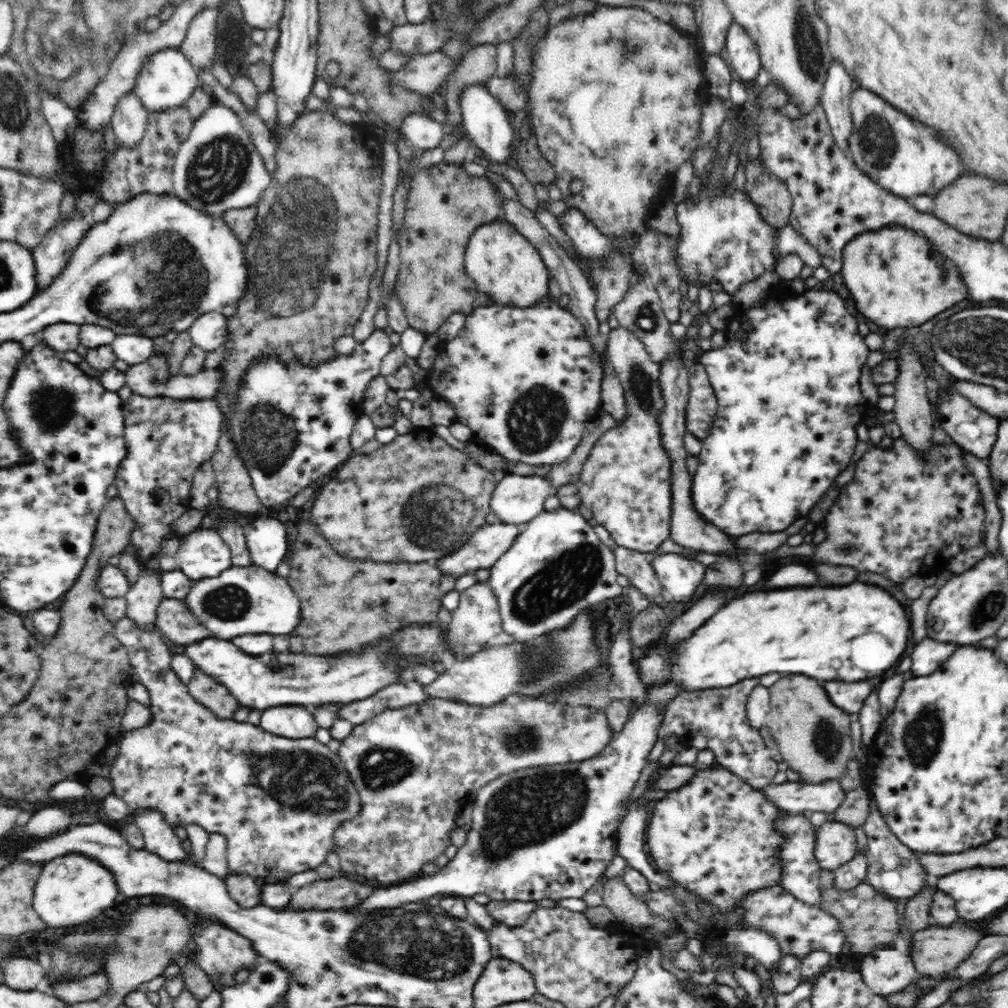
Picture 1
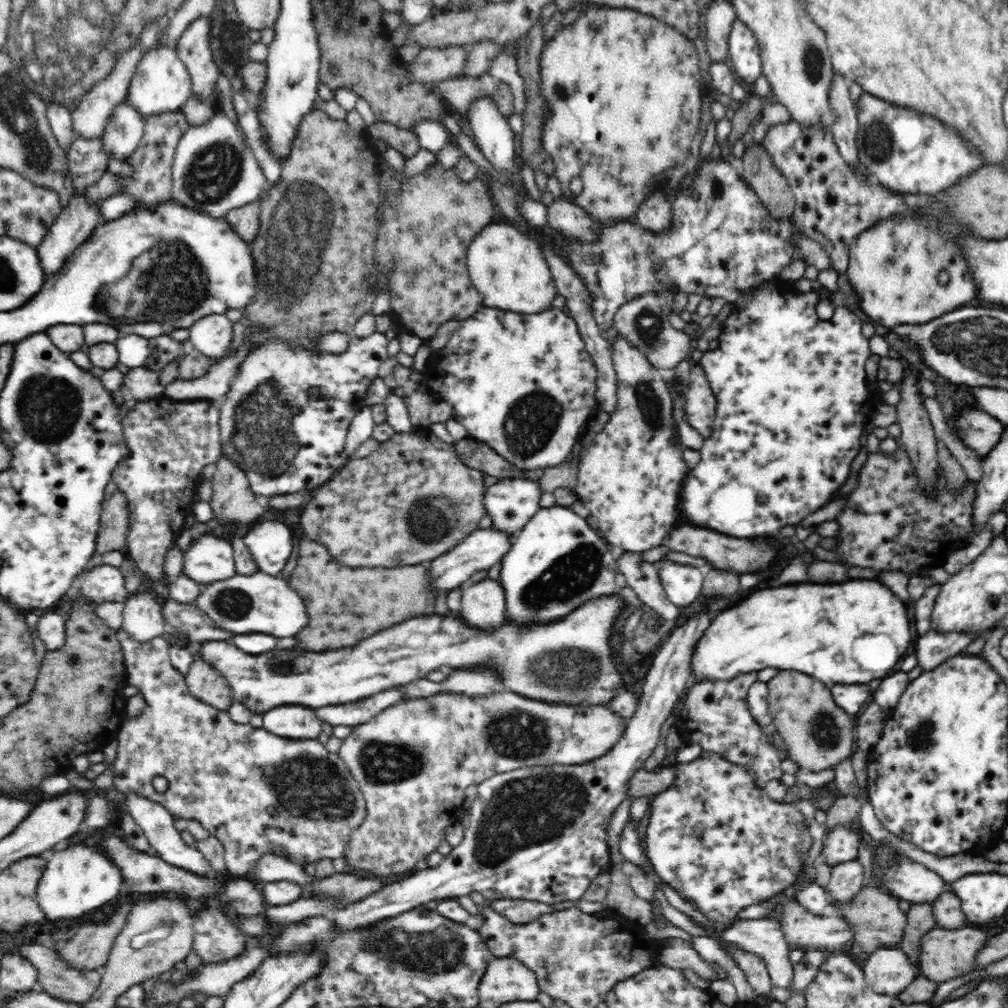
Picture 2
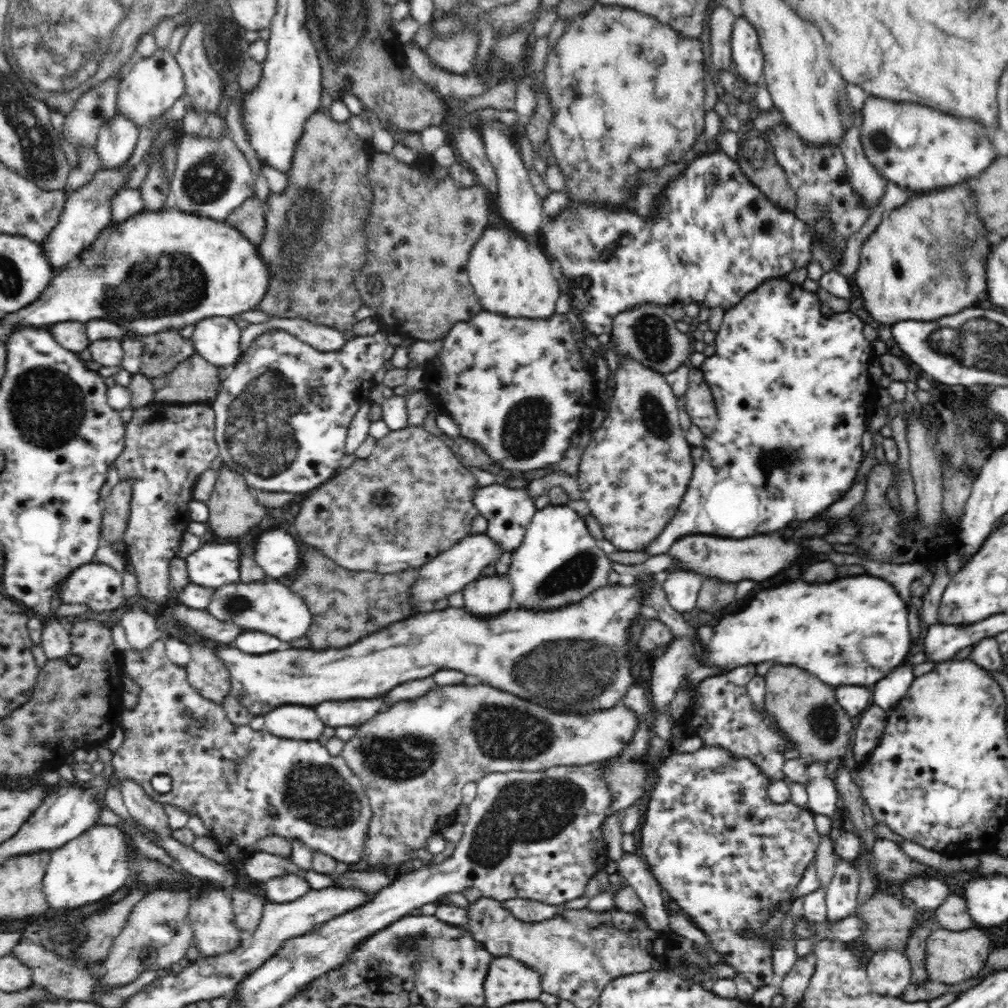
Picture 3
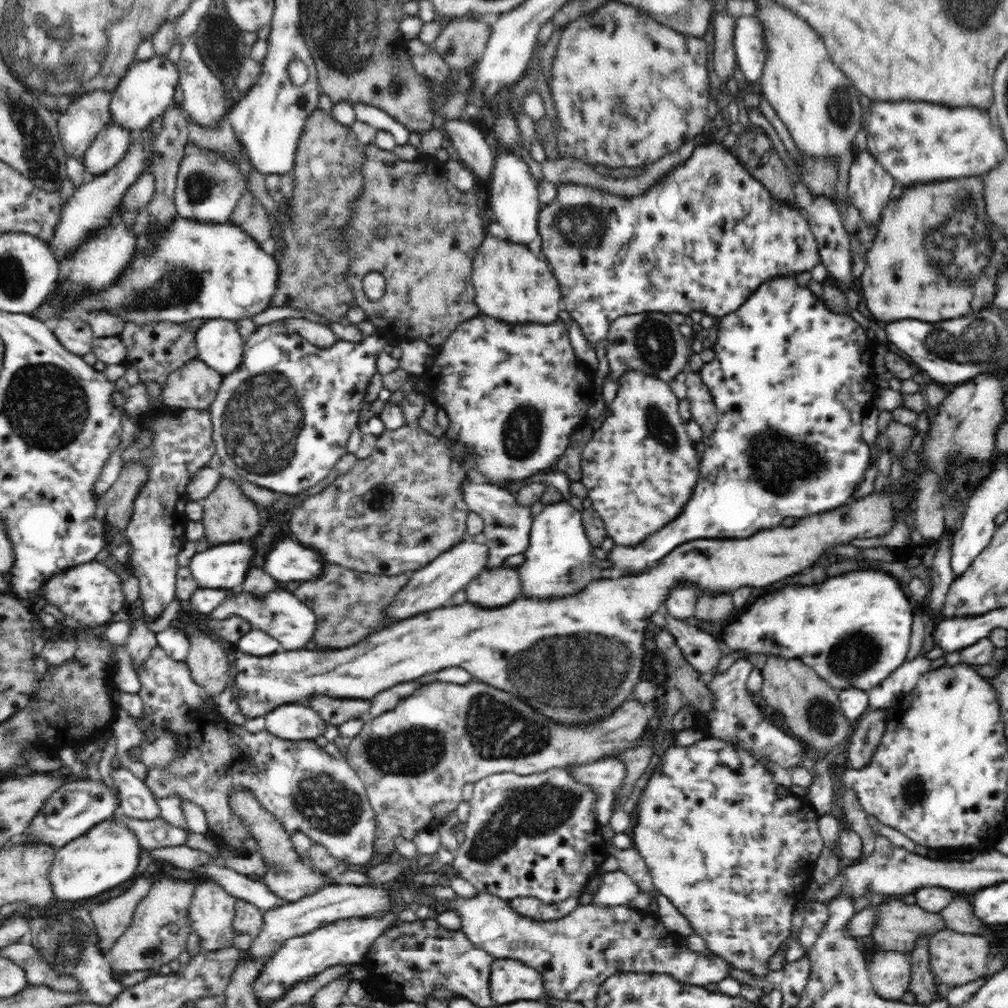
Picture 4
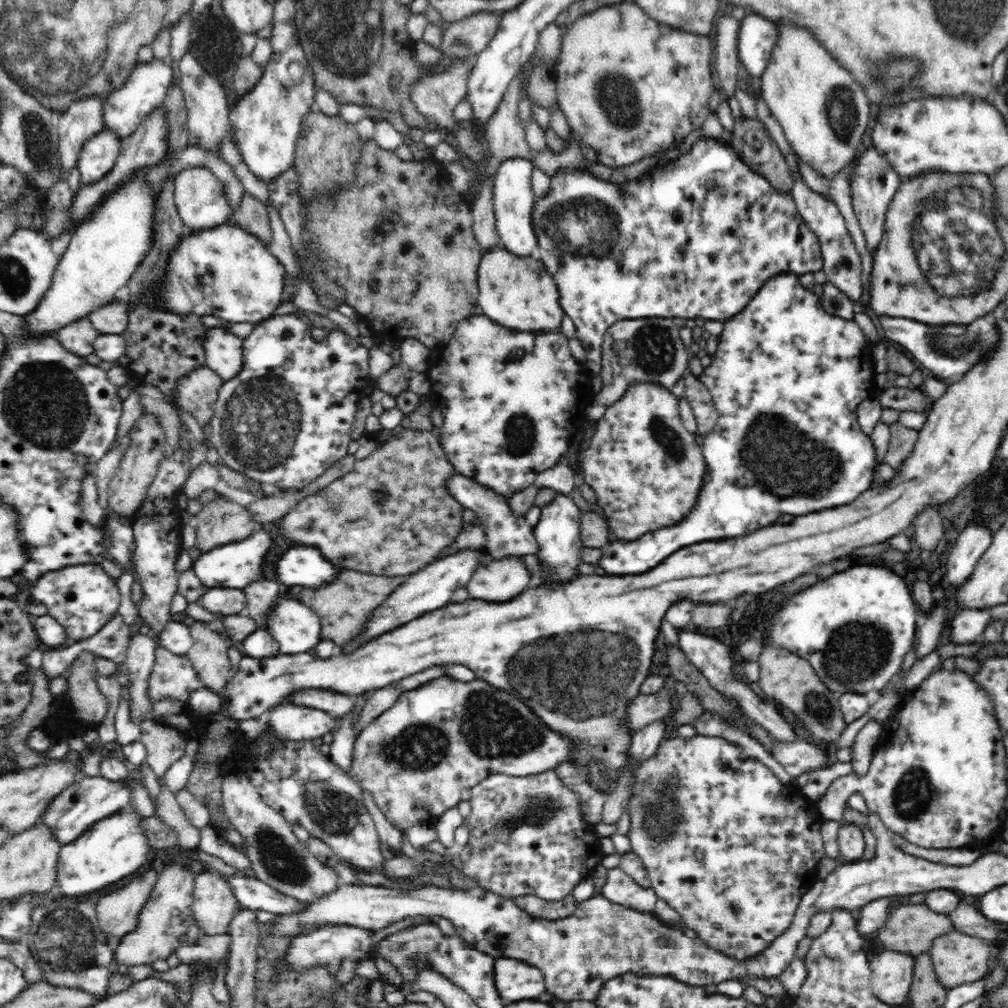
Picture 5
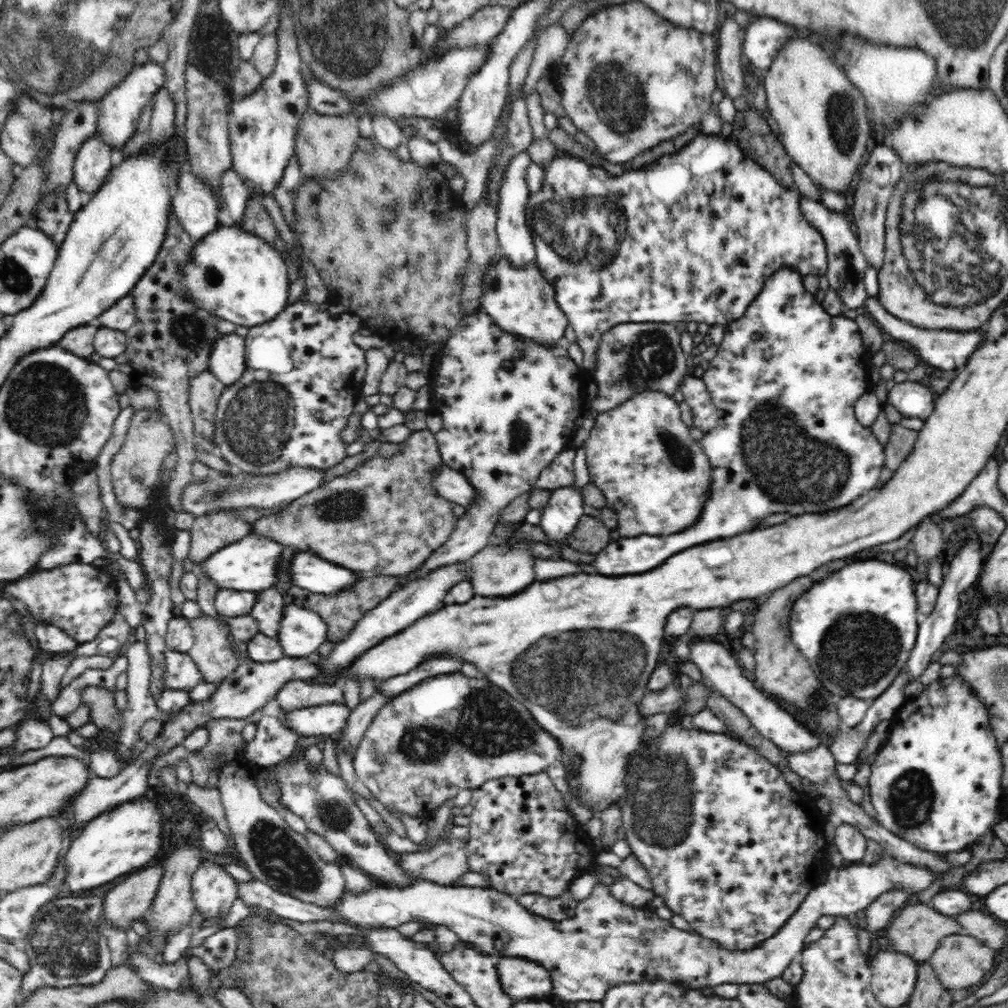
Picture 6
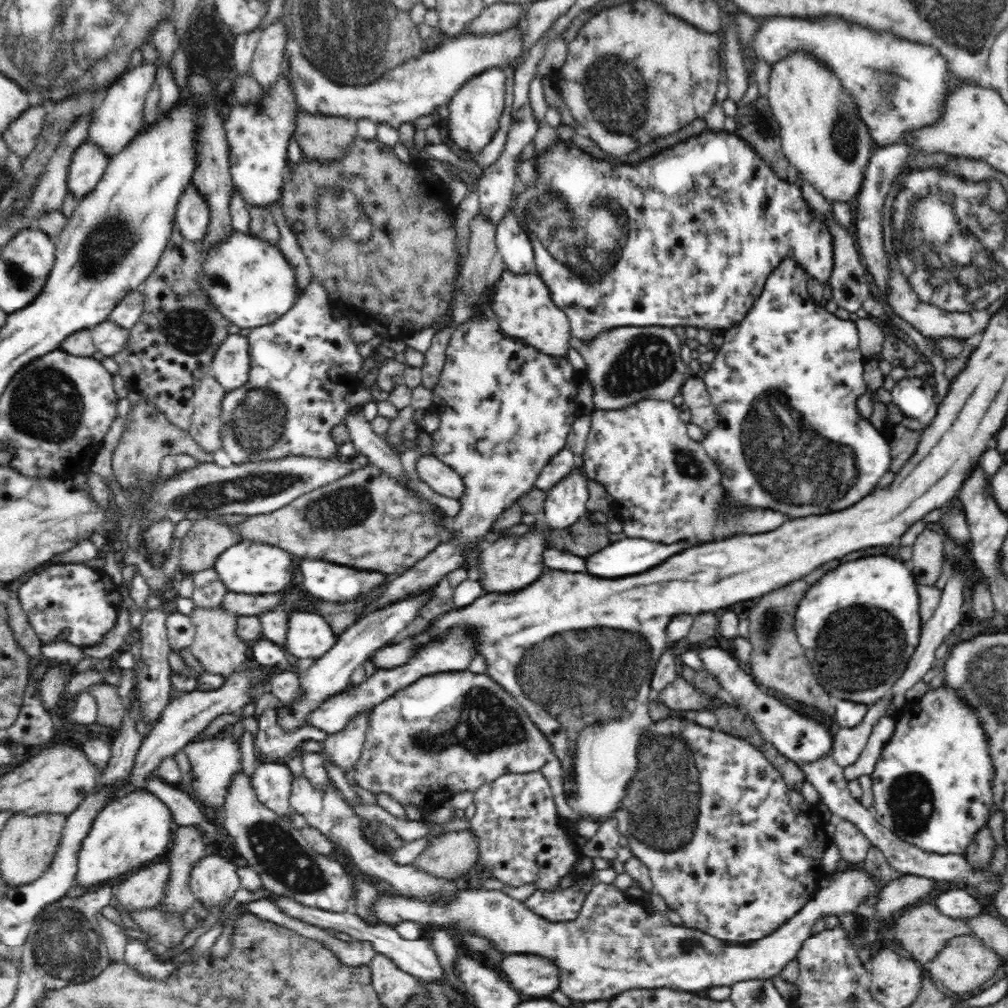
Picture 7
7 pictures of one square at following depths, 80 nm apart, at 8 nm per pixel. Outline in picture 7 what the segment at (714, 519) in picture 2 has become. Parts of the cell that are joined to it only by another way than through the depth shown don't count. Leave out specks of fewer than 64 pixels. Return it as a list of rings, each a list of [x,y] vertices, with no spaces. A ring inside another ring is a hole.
[[[791,259],[782,261],[766,279],[760,298],[753,302],[752,308],[745,314],[736,326],[730,327],[724,334],[724,342],[715,353],[710,364],[709,372],[703,378],[710,395],[711,403],[718,411],[719,420],[715,428],[701,440],[708,456],[717,464],[723,480],[723,487],[727,492],[727,502],[731,506],[756,506],[756,508],[774,508],[784,514],[792,514],[792,518],[804,518],[812,514],[830,514],[832,510],[844,510],[844,506],[852,506],[852,502],[860,502],[860,498],[868,496],[876,490],[880,478],[890,471],[891,446],[886,433],[872,424],[869,418],[864,418],[858,410],[857,400],[869,389],[862,378],[866,357],[859,347],[858,331],[852,317],[840,318],[840,314],[824,312],[824,309],[812,301],[808,290],[810,276],[801,266]],[[626,537],[620,542],[606,546],[604,550],[588,555],[584,559],[585,572],[596,574],[598,578],[620,578],[628,574],[640,574],[690,547],[686,542],[664,546],[662,543]]]

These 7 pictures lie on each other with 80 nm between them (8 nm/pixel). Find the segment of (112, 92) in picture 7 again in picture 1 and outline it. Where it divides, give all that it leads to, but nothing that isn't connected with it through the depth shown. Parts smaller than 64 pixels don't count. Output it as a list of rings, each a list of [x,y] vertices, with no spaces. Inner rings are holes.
[[[168,47],[146,58],[146,62],[138,72],[132,94],[140,99],[147,112],[160,112],[185,107],[185,103],[200,85],[198,72],[192,67],[188,58],[184,57],[183,51]]]

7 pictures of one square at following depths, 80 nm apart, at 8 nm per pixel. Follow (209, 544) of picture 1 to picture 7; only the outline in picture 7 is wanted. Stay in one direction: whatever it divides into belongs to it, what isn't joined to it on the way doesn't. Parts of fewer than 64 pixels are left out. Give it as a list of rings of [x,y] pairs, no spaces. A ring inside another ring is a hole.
[[[241,540],[228,550],[222,551],[213,564],[215,572],[219,574],[229,592],[236,594],[271,594],[284,592],[292,580],[292,558],[286,550],[280,550],[268,543]]]

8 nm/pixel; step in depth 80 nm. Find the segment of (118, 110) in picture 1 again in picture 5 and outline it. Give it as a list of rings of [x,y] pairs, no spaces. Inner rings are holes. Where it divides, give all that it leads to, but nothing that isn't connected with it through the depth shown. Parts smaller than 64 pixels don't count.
[[[103,129],[84,144],[76,166],[83,186],[94,186],[110,174],[116,165],[120,142],[116,134]]]

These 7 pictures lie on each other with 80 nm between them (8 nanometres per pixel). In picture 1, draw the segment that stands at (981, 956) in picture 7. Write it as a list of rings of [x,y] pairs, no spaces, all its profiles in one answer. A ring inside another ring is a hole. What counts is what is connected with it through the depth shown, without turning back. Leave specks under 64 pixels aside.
[[[934,923],[926,930],[922,929],[913,934],[914,942],[911,944],[910,956],[914,960],[920,976],[944,980],[951,976],[951,972],[956,970],[964,962],[964,959],[969,957],[969,954],[972,954],[972,951],[978,946],[982,934],[980,930],[976,934],[976,930],[956,924],[952,927],[940,927]]]

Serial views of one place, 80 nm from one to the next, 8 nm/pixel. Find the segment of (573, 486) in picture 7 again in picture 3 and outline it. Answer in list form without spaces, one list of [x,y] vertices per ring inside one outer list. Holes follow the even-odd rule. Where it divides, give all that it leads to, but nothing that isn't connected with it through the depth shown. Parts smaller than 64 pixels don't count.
[[[548,505],[537,510],[528,523],[521,545],[514,551],[510,578],[514,586],[513,604],[554,610],[582,600],[592,590],[608,584],[610,560],[599,541],[588,531],[583,517],[568,505]]]

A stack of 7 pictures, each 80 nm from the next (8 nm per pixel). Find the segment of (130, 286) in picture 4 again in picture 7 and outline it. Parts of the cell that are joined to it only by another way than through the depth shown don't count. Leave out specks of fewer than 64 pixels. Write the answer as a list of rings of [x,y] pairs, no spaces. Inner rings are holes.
[[[234,231],[230,238],[225,239],[220,246],[209,251],[202,258],[202,265],[203,279],[201,280],[201,288],[211,298],[212,305],[228,321],[241,329],[255,329],[264,326],[266,323],[274,322],[296,302],[300,294],[294,268],[292,268],[285,255],[275,245],[260,238],[255,238],[252,234],[242,234]]]

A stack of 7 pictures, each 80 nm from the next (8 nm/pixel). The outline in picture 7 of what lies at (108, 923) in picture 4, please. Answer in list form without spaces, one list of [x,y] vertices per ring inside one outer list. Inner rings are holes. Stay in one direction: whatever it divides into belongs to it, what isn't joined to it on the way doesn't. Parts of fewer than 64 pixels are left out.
[[[168,862],[148,864],[116,887],[112,905],[118,904],[124,910],[140,910],[161,904],[167,893],[170,874],[172,869]]]

